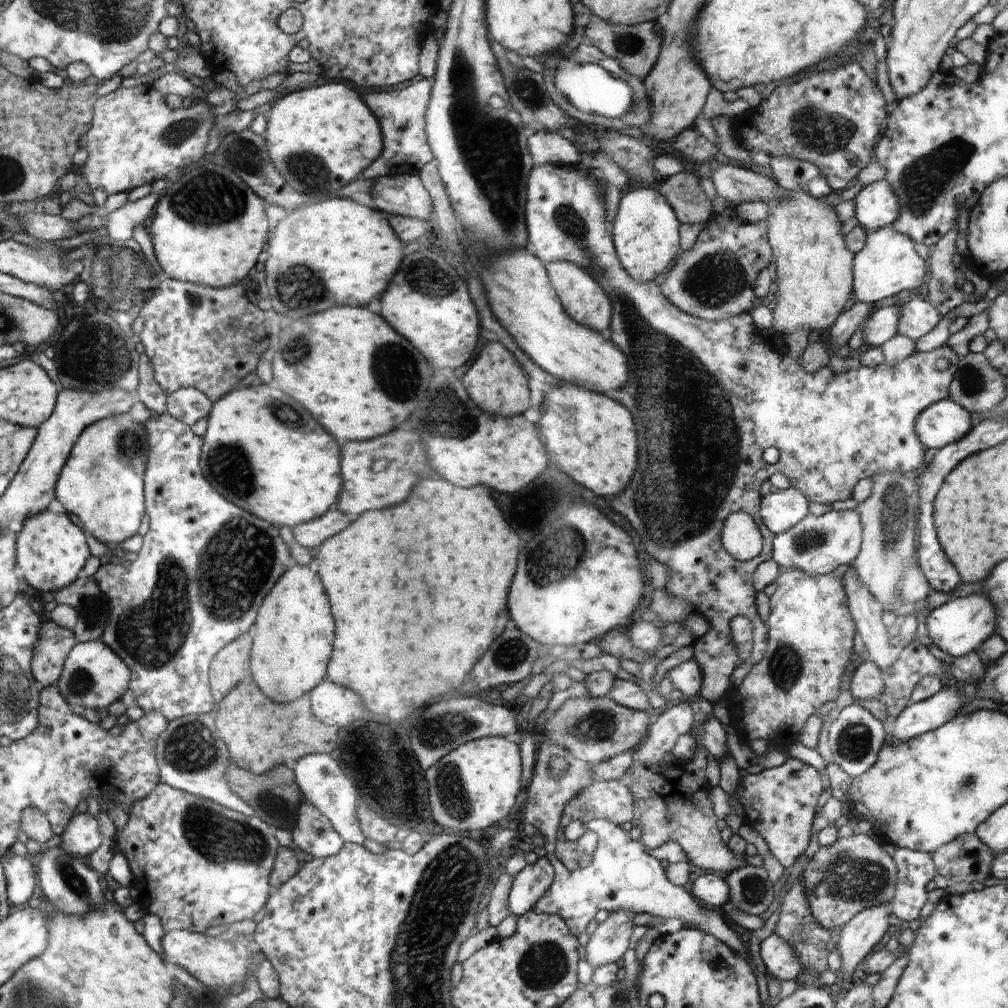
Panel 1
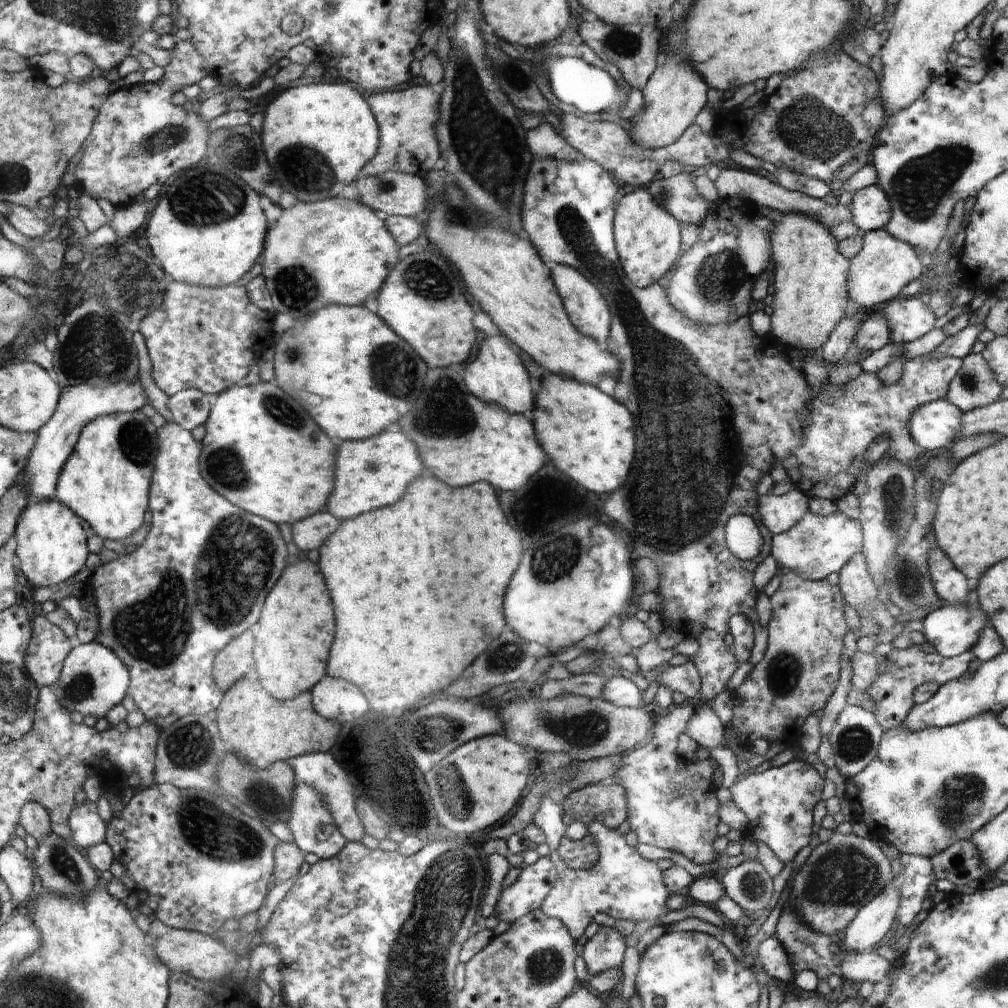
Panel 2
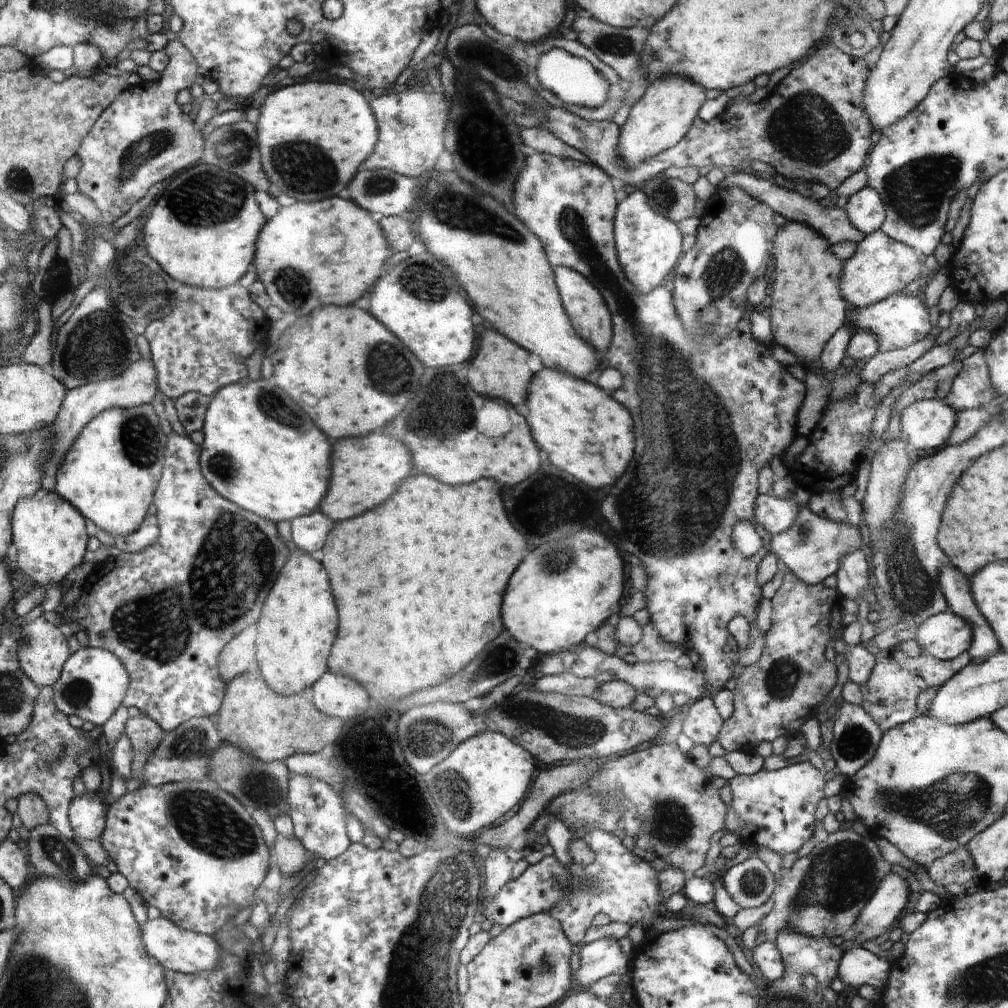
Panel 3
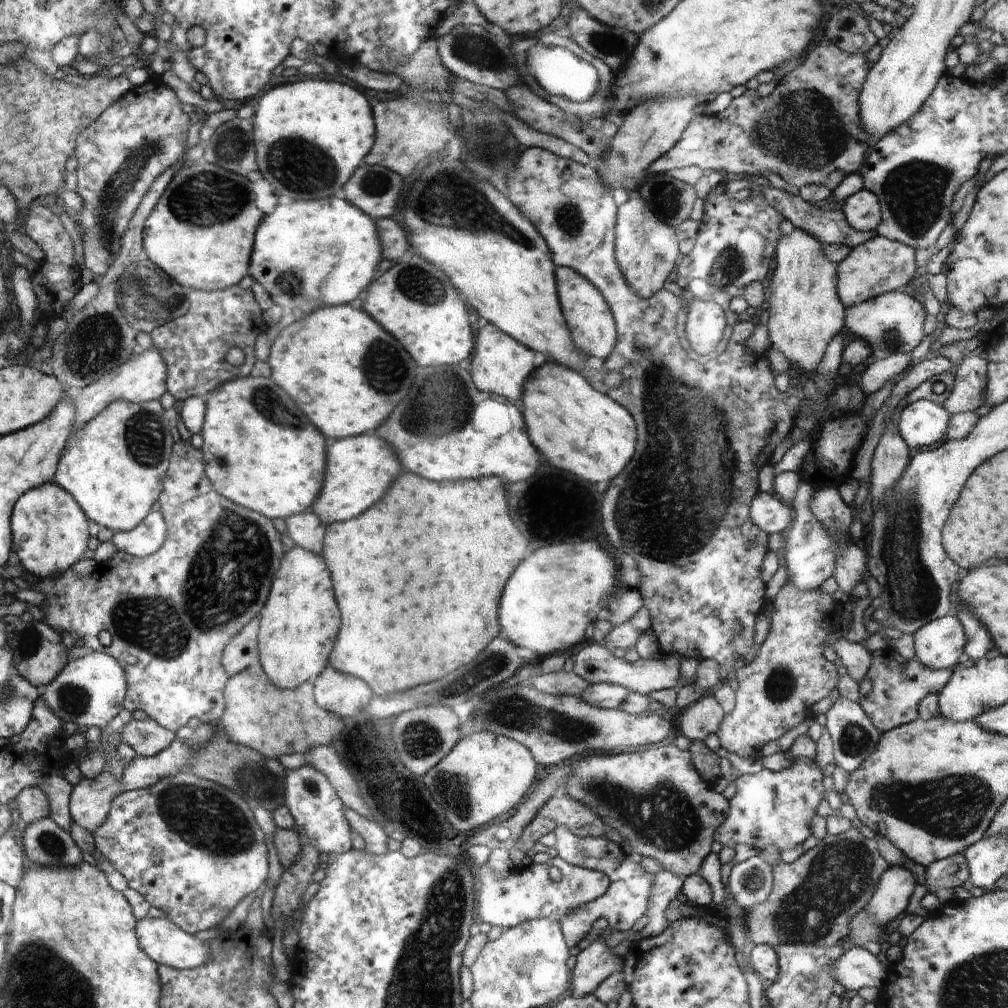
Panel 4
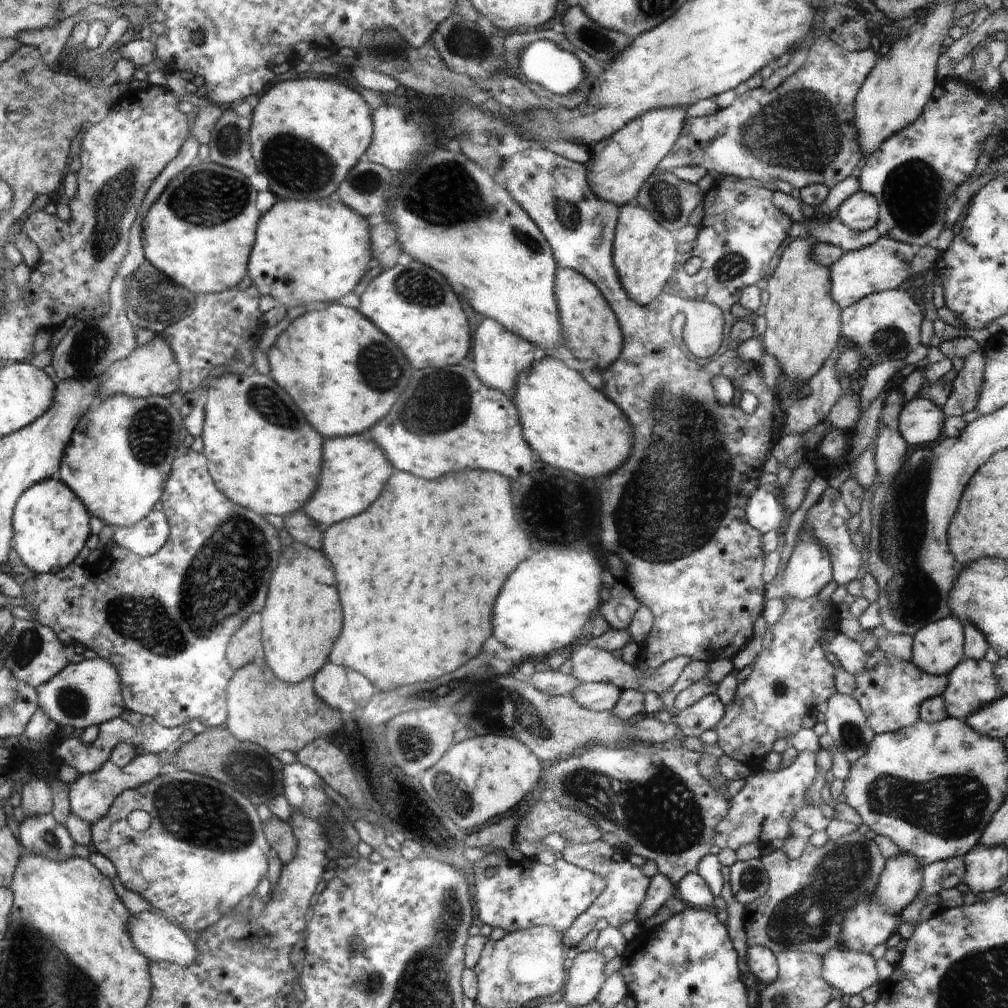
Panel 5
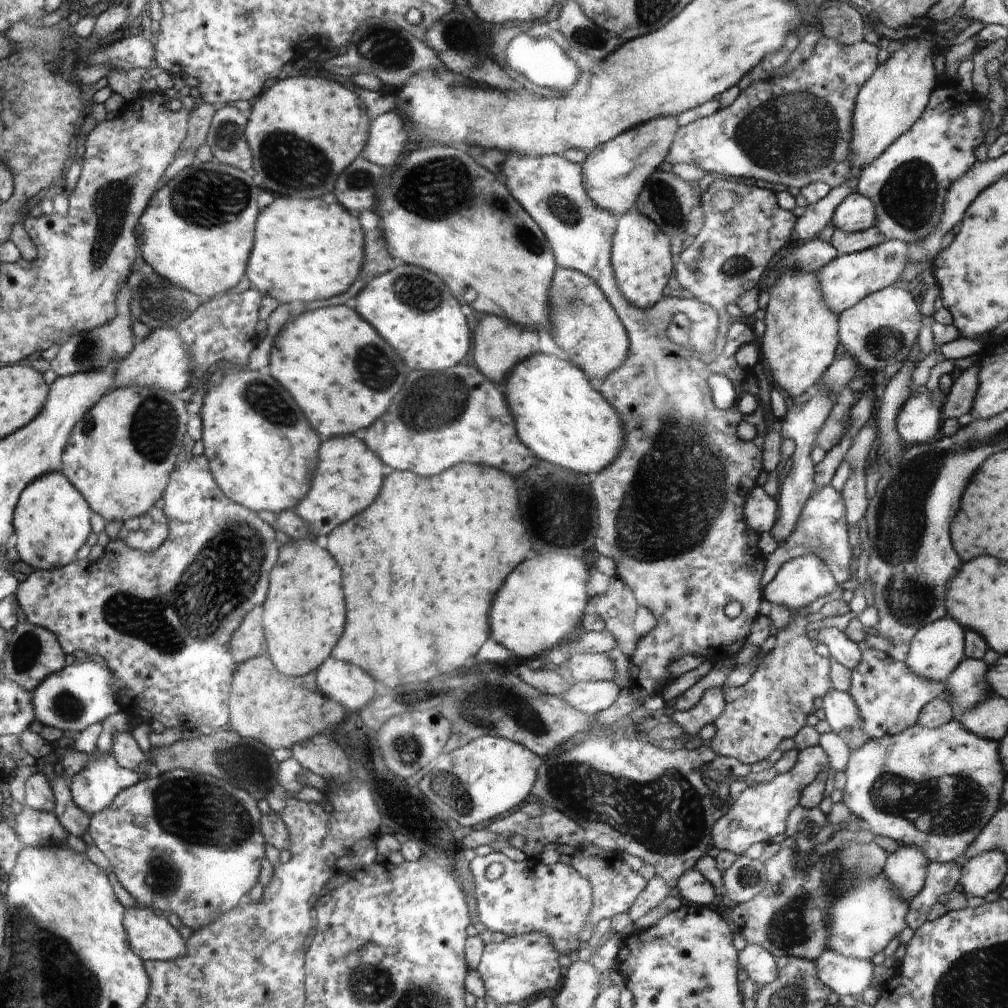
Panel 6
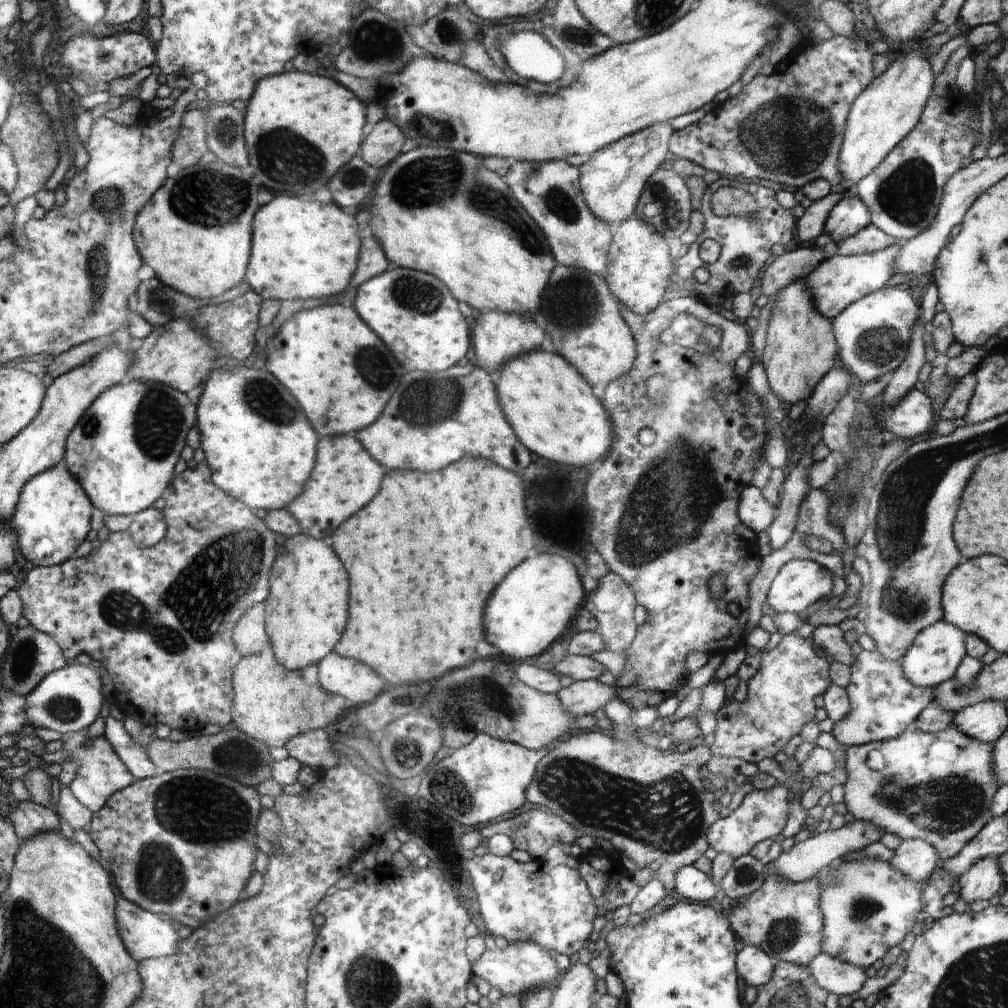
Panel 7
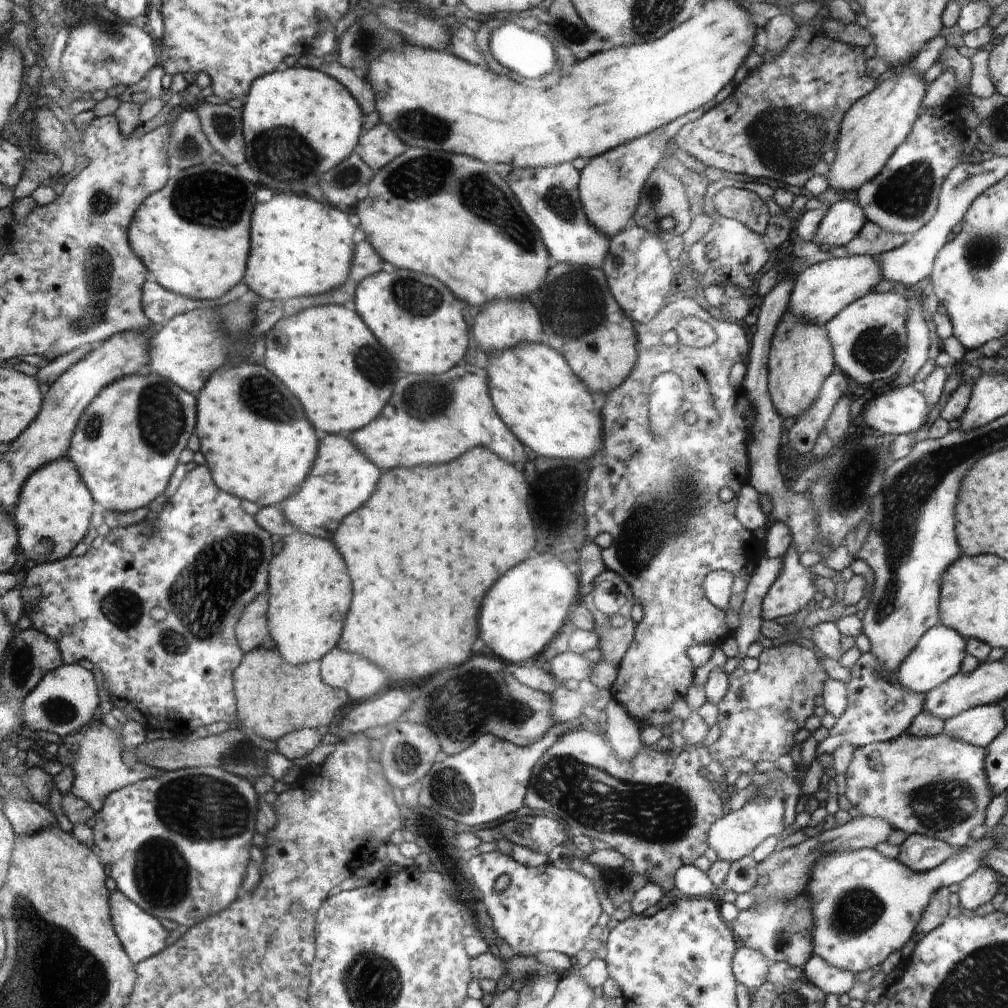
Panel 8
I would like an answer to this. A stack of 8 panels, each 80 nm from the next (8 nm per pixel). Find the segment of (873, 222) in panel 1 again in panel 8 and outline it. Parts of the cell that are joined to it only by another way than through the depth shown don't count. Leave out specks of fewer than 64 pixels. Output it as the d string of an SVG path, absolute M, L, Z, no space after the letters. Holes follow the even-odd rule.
M842 197L829 205L812 241L821 250L829 252L832 248L850 243L867 221L863 208L853 197Z

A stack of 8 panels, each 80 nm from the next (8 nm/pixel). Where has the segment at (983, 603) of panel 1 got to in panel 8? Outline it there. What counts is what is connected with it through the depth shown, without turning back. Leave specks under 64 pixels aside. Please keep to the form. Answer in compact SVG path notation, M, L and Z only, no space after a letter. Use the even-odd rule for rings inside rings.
M938 624L924 634L895 675L904 688L913 693L926 695L928 691L934 690L939 684L946 683L951 676L961 671L963 658L967 654L965 646L965 638L960 636L959 632Z

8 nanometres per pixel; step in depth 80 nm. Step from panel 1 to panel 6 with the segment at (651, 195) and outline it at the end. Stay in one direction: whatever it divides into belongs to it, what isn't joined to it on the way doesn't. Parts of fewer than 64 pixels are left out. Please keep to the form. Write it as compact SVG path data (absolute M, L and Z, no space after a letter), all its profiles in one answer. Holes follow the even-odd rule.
M632 210L619 219L619 230L615 234L612 264L619 291L631 305L644 310L654 307L662 299L662 290L672 276L672 253L668 235L647 216Z

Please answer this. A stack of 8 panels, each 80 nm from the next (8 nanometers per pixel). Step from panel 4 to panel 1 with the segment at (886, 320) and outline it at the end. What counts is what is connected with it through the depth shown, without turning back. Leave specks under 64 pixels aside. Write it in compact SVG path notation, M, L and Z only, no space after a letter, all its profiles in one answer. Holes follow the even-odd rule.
M917 294L909 302L899 306L898 332L906 338L916 342L927 335L938 326L940 319L939 312L922 297Z

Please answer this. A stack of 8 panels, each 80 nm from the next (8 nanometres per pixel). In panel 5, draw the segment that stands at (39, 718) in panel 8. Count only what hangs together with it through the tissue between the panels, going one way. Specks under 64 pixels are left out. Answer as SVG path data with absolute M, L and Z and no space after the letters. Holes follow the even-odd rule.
M77 658L72 664L60 671L56 680L44 683L44 688L37 690L38 710L53 720L59 728L72 726L85 730L88 726L100 726L106 720L112 720L122 714L124 702L120 696L120 676L115 666L107 660L99 658Z

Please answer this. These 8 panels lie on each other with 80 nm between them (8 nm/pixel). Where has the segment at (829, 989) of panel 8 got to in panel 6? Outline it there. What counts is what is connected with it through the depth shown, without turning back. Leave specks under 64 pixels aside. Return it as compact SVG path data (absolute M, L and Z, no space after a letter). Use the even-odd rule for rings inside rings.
M827 949L815 960L819 979L838 996L860 994L869 984L874 965L870 961L847 957Z

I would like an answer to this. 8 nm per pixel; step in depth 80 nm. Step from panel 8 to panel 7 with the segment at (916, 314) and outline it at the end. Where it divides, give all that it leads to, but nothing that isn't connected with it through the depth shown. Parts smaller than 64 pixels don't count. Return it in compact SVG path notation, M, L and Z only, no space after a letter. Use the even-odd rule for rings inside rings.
M920 322L919 327L916 327L914 332L912 332L907 358L892 373L892 378L887 384L882 404L891 405L893 402L899 401L900 397L904 397L906 393L909 393L914 388L914 384L918 380L918 374L920 374L920 368L927 361L923 326L924 324Z

